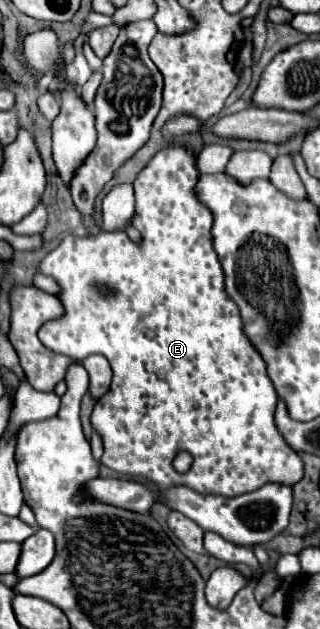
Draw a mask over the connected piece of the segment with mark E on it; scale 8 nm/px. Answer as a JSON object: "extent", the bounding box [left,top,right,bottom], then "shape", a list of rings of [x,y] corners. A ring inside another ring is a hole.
{"extent":[39,148,303,496],"shape":[[[163,148],[161,152],[155,154],[155,158],[141,170],[137,180],[133,182],[135,186],[135,214],[131,218],[131,224],[143,234],[143,244],[133,244],[123,230],[115,232],[105,232],[101,230],[95,236],[67,236],[53,252],[49,252],[41,264],[39,272],[45,276],[51,276],[57,280],[61,292],[57,294],[59,302],[63,304],[63,314],[55,320],[49,320],[41,326],[39,330],[39,340],[53,352],[71,356],[71,358],[81,358],[81,356],[91,356],[91,354],[101,354],[109,360],[111,370],[113,370],[113,382],[111,390],[97,400],[93,412],[91,412],[91,426],[93,430],[101,436],[103,440],[103,456],[101,464],[125,474],[125,476],[139,476],[149,482],[153,482],[161,492],[167,492],[173,486],[187,486],[191,490],[197,490],[199,494],[213,494],[213,496],[241,496],[253,490],[259,490],[267,482],[277,482],[280,484],[295,485],[303,477],[303,462],[297,456],[297,452],[289,450],[287,442],[281,438],[279,430],[275,428],[273,414],[275,414],[275,404],[277,396],[273,390],[273,384],[265,372],[265,362],[257,354],[257,350],[249,344],[247,336],[243,334],[241,328],[241,318],[239,318],[239,308],[233,304],[233,300],[225,294],[223,288],[223,270],[217,260],[217,254],[213,250],[211,242],[211,212],[195,198],[193,186],[199,178],[199,172],[195,168],[195,156],[187,148]],[[177,452],[189,452],[193,456],[193,464],[189,472],[179,474],[173,468],[173,458]]]}

